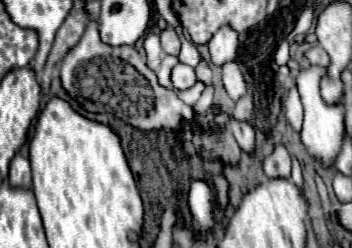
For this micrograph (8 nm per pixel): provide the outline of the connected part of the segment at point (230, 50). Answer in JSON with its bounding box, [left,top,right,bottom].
[210,27,238,67]

